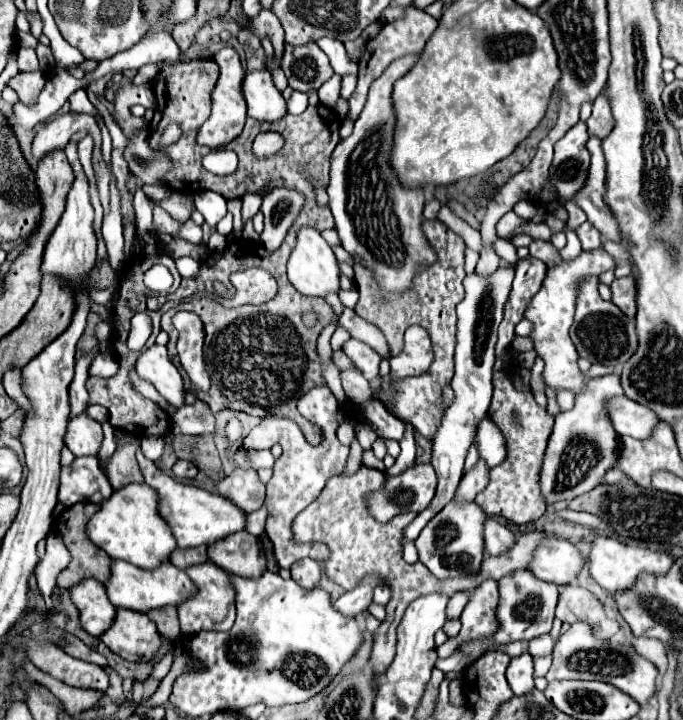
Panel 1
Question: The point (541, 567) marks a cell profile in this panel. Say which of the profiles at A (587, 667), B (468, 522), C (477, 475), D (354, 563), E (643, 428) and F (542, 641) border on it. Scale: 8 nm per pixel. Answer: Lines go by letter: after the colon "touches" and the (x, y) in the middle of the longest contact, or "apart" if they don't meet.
A: apart
B: apart
C: apart
D: touches (535, 552)
E: apart
F: apart

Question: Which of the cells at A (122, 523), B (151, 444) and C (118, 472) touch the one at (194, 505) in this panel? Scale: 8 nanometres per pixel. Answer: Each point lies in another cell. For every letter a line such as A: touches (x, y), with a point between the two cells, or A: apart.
A: touches (160, 512)
B: touches (147, 457)
C: touches (138, 464)

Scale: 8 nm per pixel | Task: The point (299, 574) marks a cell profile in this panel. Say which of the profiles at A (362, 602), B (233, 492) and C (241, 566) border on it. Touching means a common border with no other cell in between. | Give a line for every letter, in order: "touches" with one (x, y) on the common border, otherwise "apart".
A: apart
B: apart
C: apart

